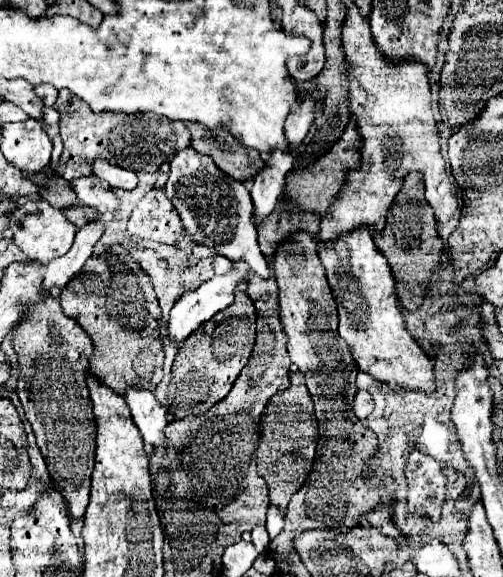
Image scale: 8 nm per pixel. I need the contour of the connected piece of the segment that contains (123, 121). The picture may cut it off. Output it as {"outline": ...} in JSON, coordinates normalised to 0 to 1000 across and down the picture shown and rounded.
{"outline":[[[139,158],[115,161],[107,189],[119,196],[119,234],[127,244],[127,262],[111,300],[135,314],[183,303],[183,282],[199,272],[258,296],[290,296],[298,286],[310,293],[318,282],[338,282],[346,269],[378,251],[378,227],[366,213],[350,213],[302,196],[191,196]]]}

